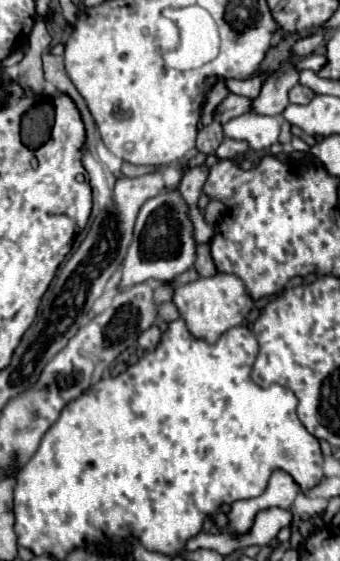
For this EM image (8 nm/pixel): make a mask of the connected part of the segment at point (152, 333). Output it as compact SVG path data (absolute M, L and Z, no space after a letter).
M151 326L149 330L145 330L141 336L139 336L139 348L145 350L145 352L151 352L155 350L155 344L159 344L161 340L161 330L157 326Z

